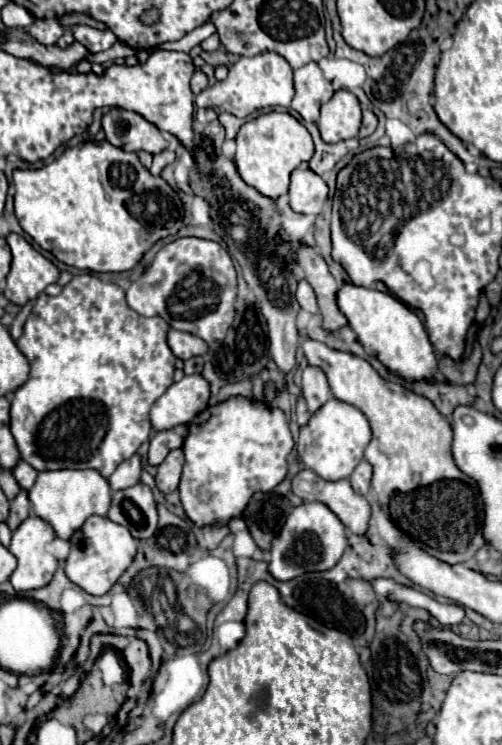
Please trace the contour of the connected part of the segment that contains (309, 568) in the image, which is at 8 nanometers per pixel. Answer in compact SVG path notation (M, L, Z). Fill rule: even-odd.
M304 502L290 512L284 528L274 538L268 570L276 580L292 580L306 572L324 572L336 566L346 546L348 532L338 516L322 502Z

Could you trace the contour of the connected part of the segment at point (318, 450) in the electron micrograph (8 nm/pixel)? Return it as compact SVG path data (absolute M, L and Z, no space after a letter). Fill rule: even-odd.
M330 398L308 422L300 428L298 454L304 460L306 468L314 470L322 480L342 480L348 478L356 464L364 458L364 448L372 440L372 430L366 416L352 404Z

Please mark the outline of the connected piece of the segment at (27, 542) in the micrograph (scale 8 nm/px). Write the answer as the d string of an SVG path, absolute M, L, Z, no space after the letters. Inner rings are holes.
M36 516L26 518L26 520L18 526L18 530L12 534L12 544L10 544L8 550L16 556L18 568L16 568L14 574L10 576L10 584L14 586L16 592L26 592L26 590L44 588L44 586L52 580L52 576L54 576L54 572L56 572L56 568L58 568L58 560L46 550L46 546L48 546L54 538L56 538L56 534L54 534L52 526L50 526L48 522L36 518Z

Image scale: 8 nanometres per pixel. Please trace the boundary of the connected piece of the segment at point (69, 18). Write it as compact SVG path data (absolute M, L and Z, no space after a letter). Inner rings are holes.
M66 14L62 20L58 20L64 28L66 26L74 26L74 24L86 24L86 26L92 26L92 28L98 28L98 30L106 30L106 24L104 22L98 22L94 18L90 18L88 14Z

